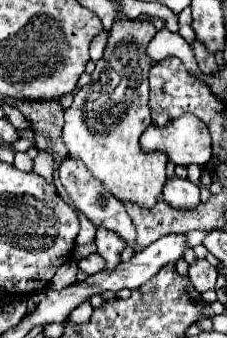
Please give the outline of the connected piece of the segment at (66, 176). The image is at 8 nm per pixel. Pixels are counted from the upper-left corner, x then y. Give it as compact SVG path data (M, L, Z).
M68 157L68 159L64 159L64 161L60 163L58 173L60 173L60 183L64 185L68 197L72 199L74 207L76 207L80 213L84 213L96 227L104 227L104 229L120 235L128 245L134 245L134 241L136 241L136 231L134 231L132 219L130 219L128 213L126 213L126 207L124 207L122 203L118 203L118 199L114 199L114 195L110 195L110 191L106 191L106 189L102 187L102 183L98 183L98 179L94 179L94 177L86 171L86 167L82 167L82 163L74 163L74 159Z

